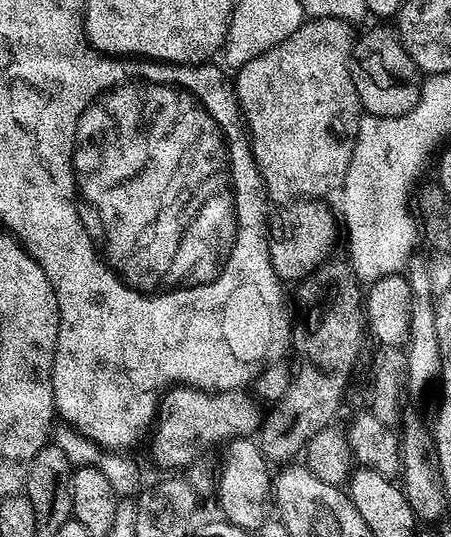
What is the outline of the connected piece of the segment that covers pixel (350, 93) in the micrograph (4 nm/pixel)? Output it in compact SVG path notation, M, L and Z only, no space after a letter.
M311 17L303 21L301 28L276 44L271 50L265 50L256 60L248 60L248 64L237 67L238 83L233 83L232 89L238 100L238 108L242 115L245 129L248 131L250 150L254 154L254 162L258 165L258 171L262 177L262 183L266 186L266 197L271 203L279 207L289 206L303 200L322 200L325 194L330 194L339 189L348 172L348 164L352 160L352 152L358 135L358 125L364 113L360 100L356 96L356 84L352 84L352 72L350 71L350 51L354 48L356 34L353 34L351 23L336 18Z

